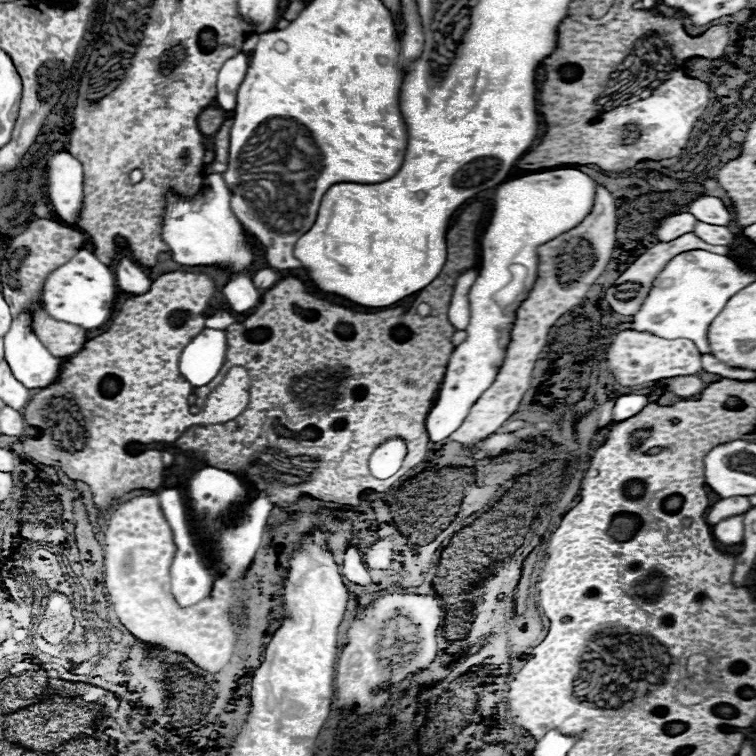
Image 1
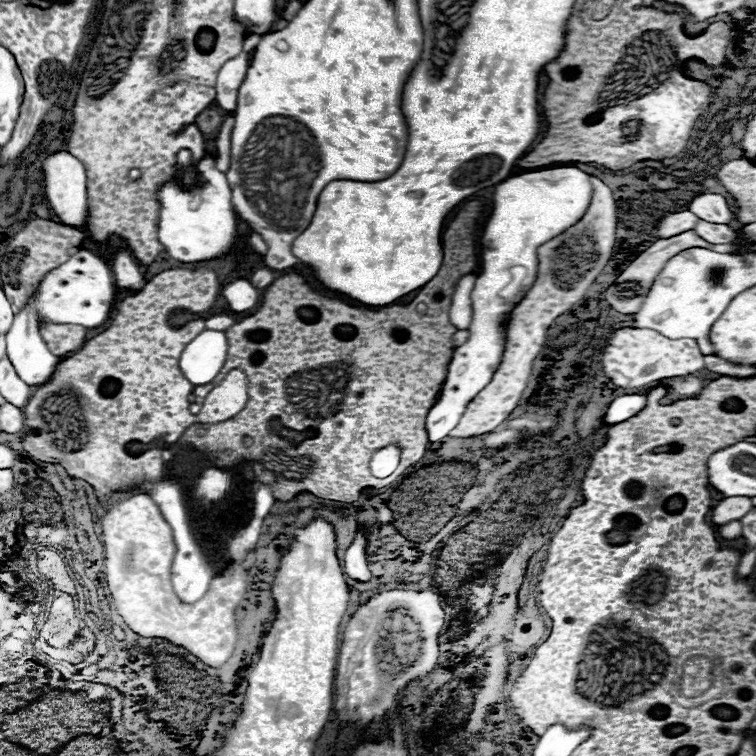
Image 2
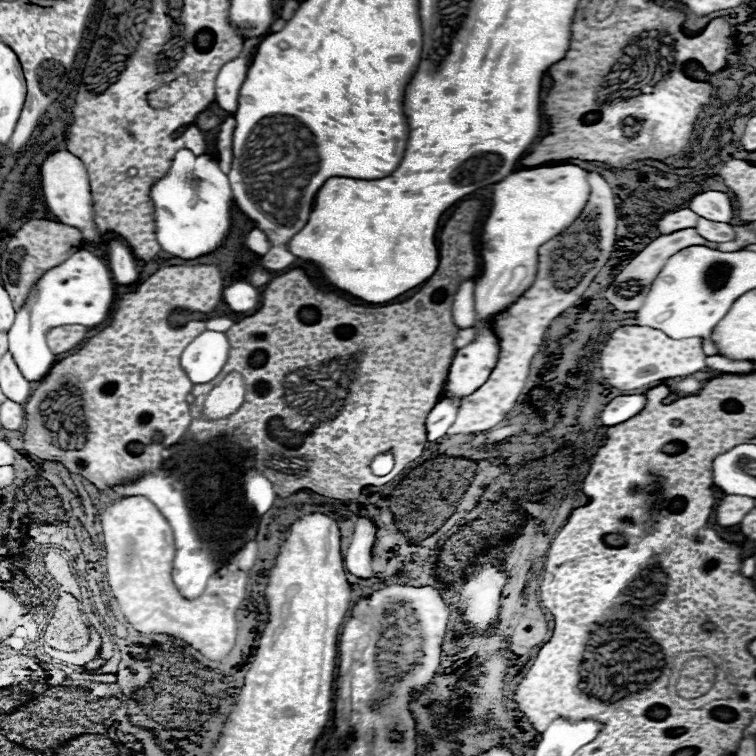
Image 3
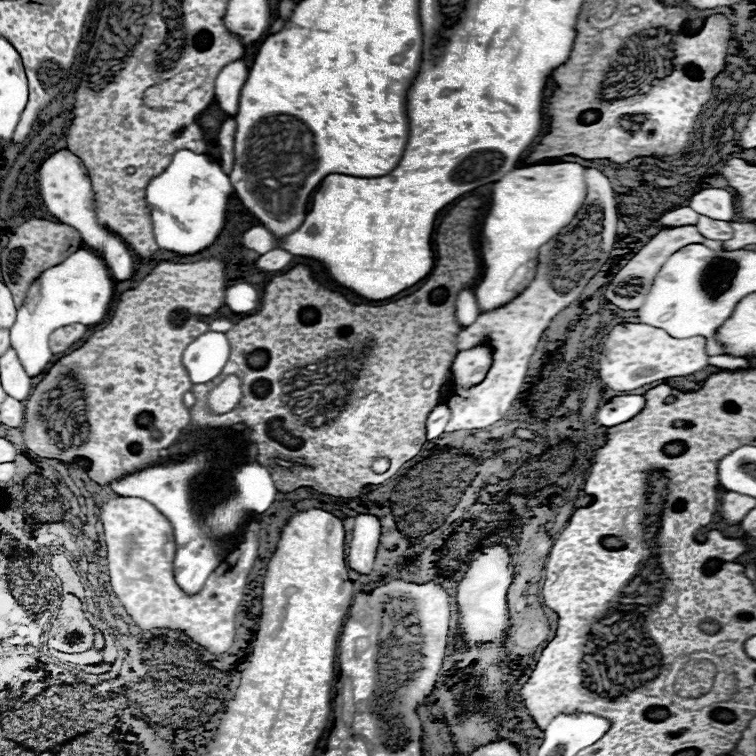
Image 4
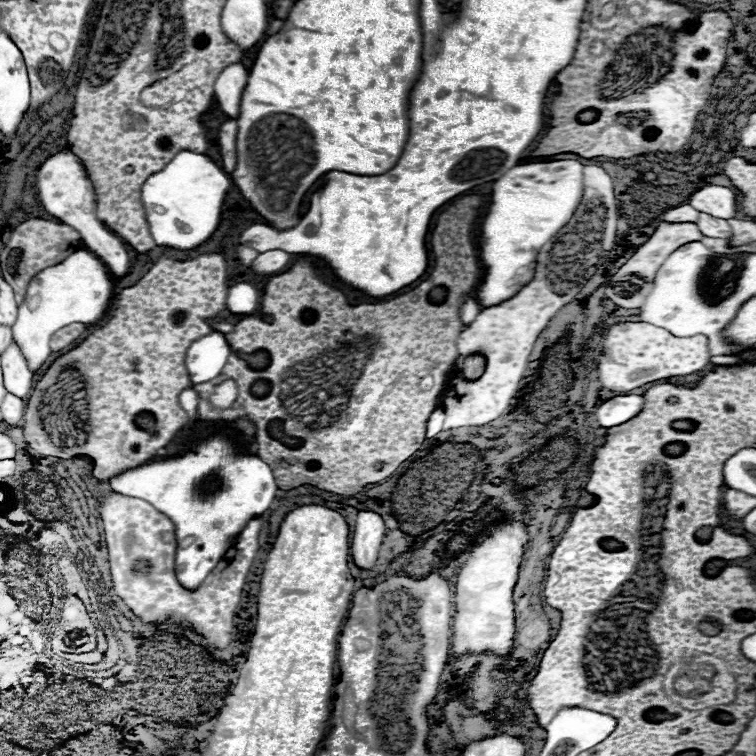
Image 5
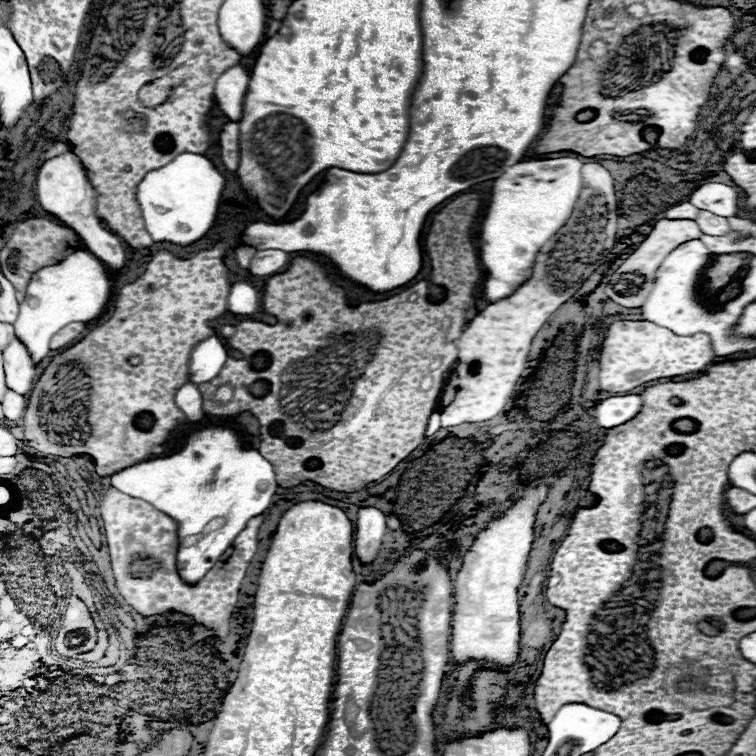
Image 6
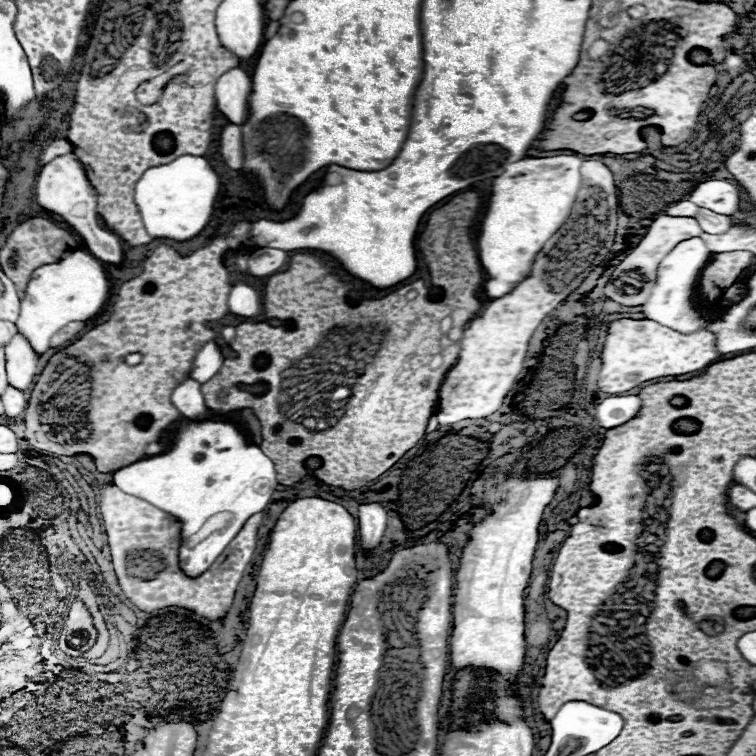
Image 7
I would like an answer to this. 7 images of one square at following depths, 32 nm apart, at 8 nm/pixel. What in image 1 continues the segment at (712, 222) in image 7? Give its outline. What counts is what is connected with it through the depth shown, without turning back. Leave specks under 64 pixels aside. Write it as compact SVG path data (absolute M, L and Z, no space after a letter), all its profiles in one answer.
M702 222L696 224L694 234L696 234L700 240L704 240L704 242L708 242L708 244L712 244L712 246L728 246L728 244L732 244L734 238L736 238L726 226L712 226L712 224L702 224Z

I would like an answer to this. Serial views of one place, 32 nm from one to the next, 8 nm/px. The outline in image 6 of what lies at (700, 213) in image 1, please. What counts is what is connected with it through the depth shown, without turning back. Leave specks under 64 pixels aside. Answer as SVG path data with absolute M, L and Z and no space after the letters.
M716 182L702 184L690 194L690 202L700 210L724 218L736 216L738 212L738 192L726 184L716 184Z

